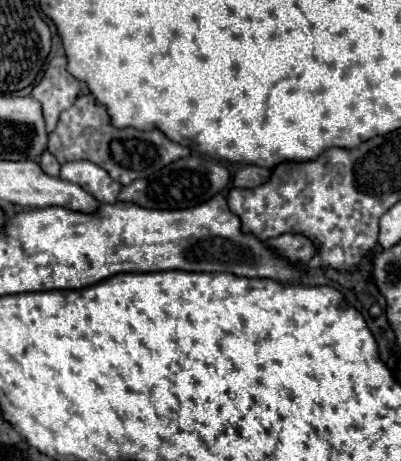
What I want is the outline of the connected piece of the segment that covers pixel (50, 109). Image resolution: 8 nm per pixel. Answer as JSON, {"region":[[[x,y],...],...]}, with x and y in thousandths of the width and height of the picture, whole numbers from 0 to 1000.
{"region":[[[135,121],[105,174],[80,195],[80,208],[105,226],[120,286],[135,286],[150,243],[180,230],[200,191],[204,191],[204,178],[165,152],[165,126]]]}

